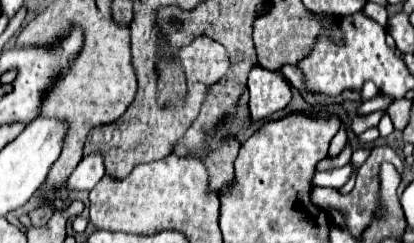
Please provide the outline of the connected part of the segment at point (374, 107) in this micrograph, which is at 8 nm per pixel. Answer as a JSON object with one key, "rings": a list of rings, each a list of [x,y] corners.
{"rings":[[[378,93],[376,97],[372,97],[372,99],[368,99],[368,101],[362,101],[362,103],[360,103],[358,113],[366,113],[366,115],[368,115],[368,113],[374,113],[374,111],[388,109],[392,101],[394,101],[394,97],[384,95],[384,93]]]}

